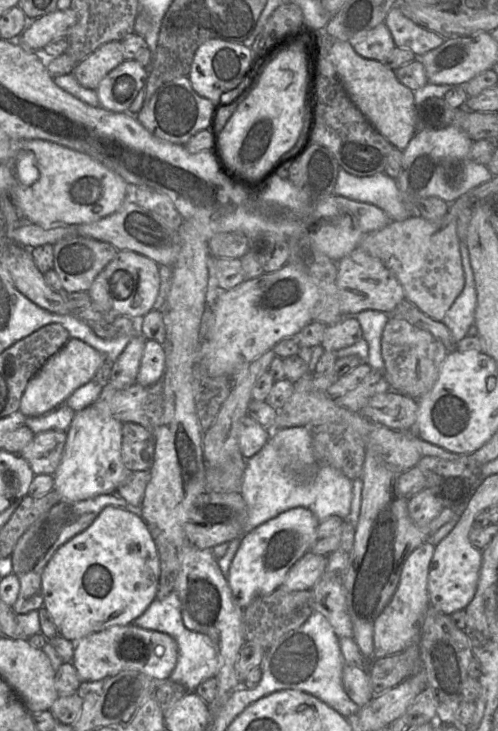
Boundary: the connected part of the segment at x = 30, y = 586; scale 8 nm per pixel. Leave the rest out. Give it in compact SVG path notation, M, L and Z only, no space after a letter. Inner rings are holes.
M116 493L100 494L76 502L61 501L41 516L20 537L11 554L13 573L20 581L20 591L17 600L11 606L15 614L39 610L44 606L42 574L45 566L60 546L88 528L107 506L133 508L123 497Z

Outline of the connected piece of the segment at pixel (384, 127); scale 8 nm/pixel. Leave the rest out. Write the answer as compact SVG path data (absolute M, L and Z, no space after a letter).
M333 40L330 61L354 105L382 136L403 151L416 133L414 91L400 83L385 63L360 56L347 41Z

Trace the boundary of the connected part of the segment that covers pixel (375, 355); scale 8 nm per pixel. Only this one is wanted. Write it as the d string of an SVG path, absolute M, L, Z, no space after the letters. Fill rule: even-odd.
M364 310L355 315L361 329L363 339L368 344L367 363L372 369L384 372L381 338L390 315L377 310Z

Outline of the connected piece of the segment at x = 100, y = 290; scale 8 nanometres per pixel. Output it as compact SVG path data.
M123 250L94 279L87 291L92 304L134 320L141 320L153 309L160 288L159 264L139 253Z

